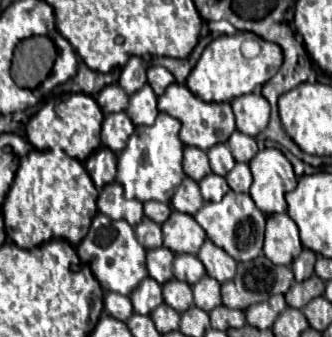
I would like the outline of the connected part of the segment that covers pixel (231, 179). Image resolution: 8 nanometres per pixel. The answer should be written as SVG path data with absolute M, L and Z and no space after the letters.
M237 164L227 176L225 176L229 188L233 192L249 192L249 186L251 186L251 170L247 164Z

